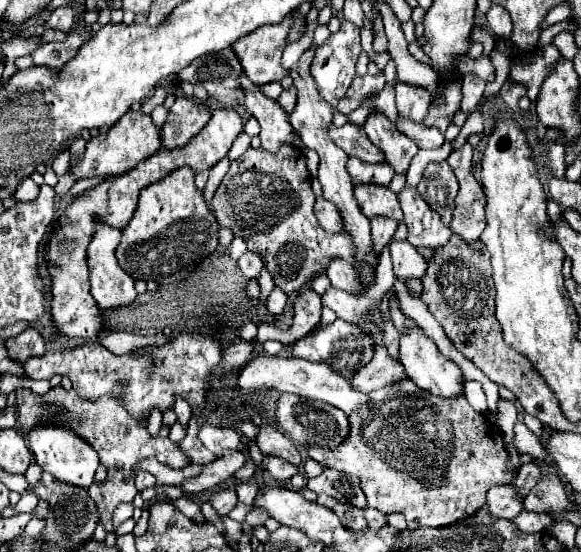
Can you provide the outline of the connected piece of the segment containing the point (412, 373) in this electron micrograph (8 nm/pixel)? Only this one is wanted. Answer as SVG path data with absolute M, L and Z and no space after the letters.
M390 295L390 317L392 323L396 325L396 329L400 331L400 363L404 365L408 377L420 387L426 389L434 395L442 395L442 397L452 397L452 395L460 395L462 393L462 383L464 383L464 375L460 371L460 367L456 363L452 363L450 359L446 359L440 349L436 347L436 343L424 335L424 331L416 325L416 321L412 321L410 317L406 317L402 313L400 301L396 295Z

